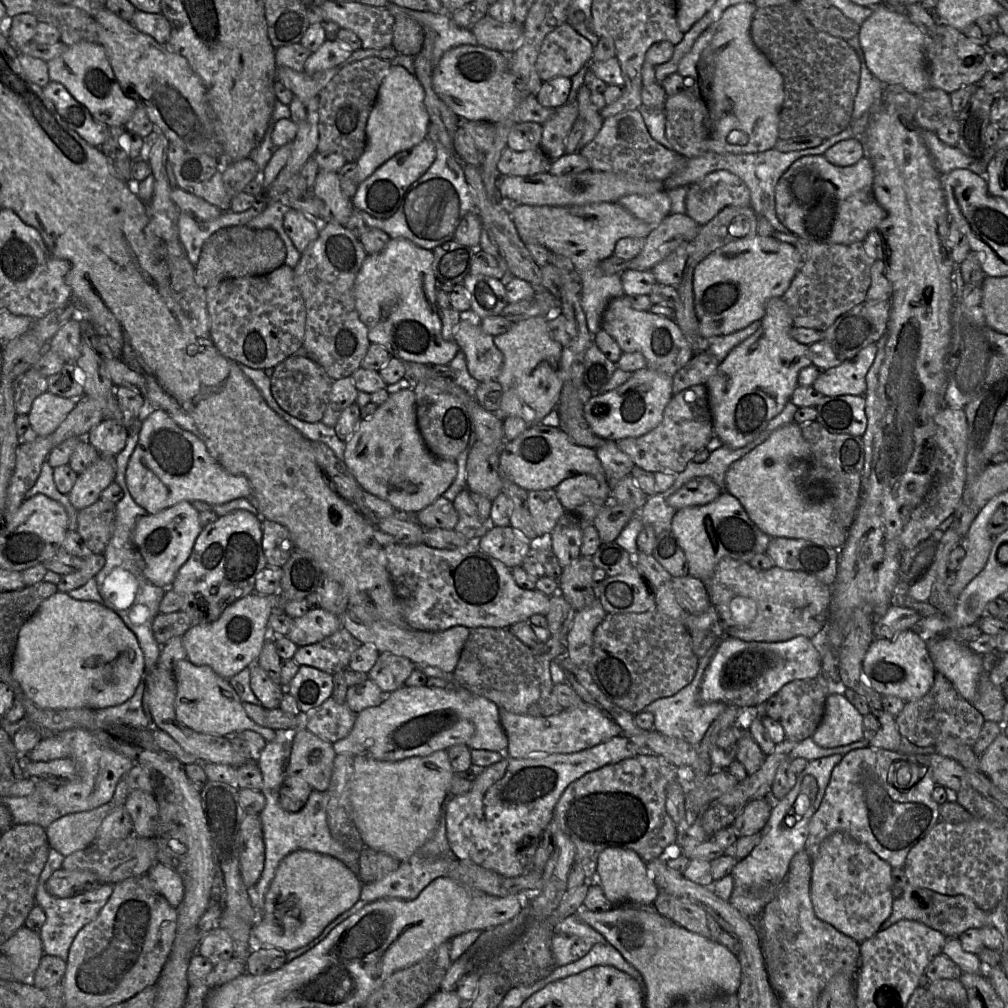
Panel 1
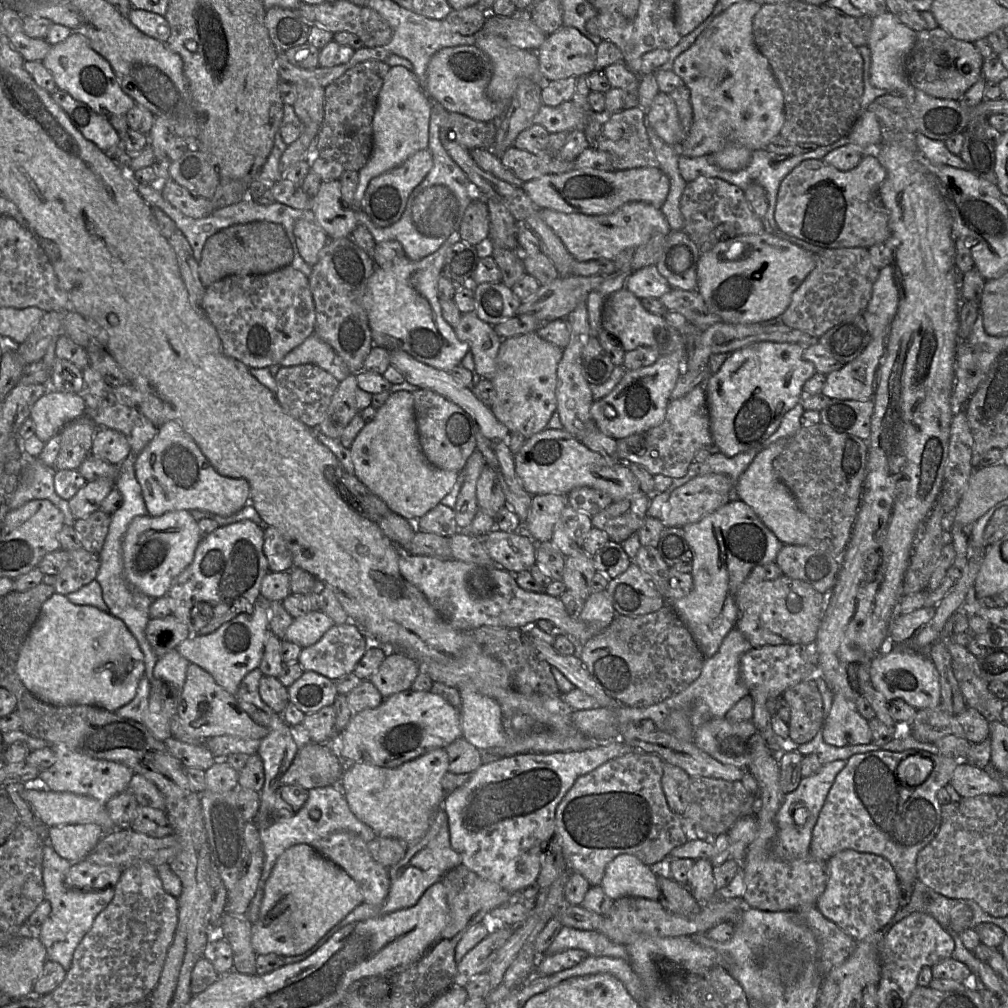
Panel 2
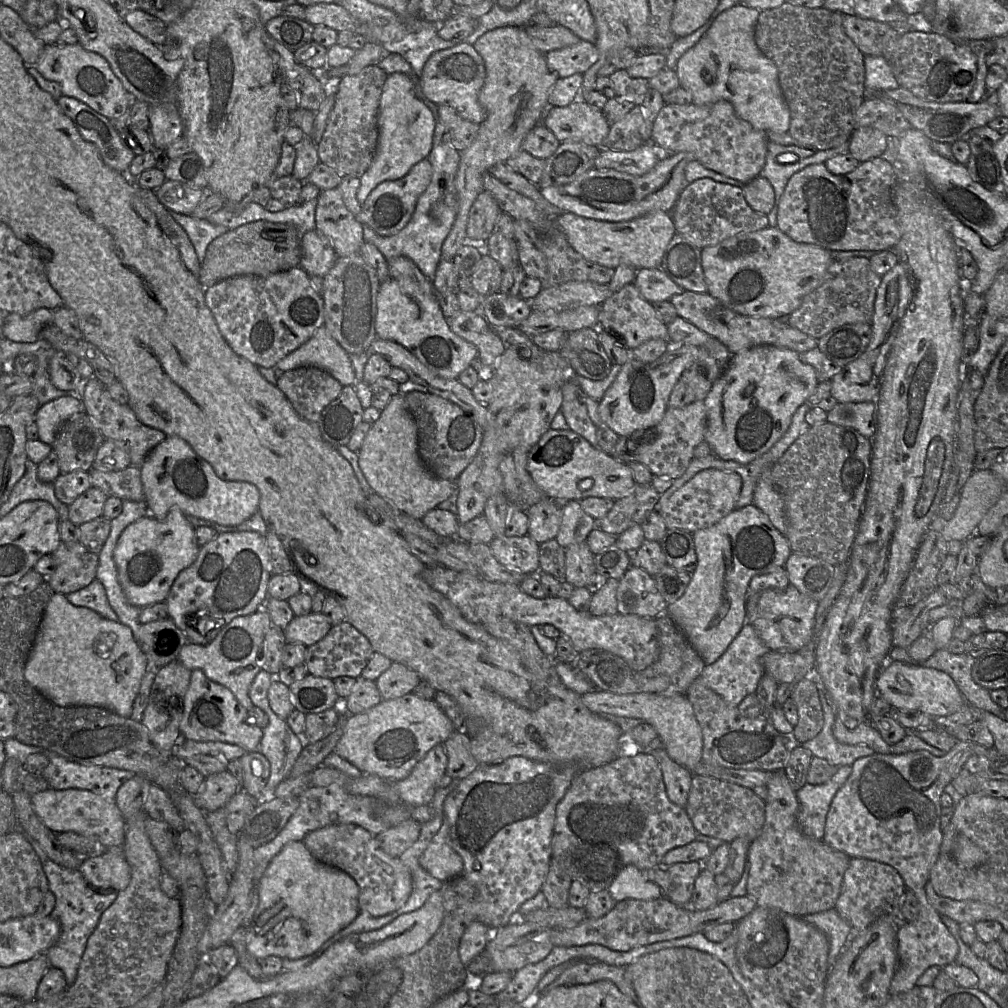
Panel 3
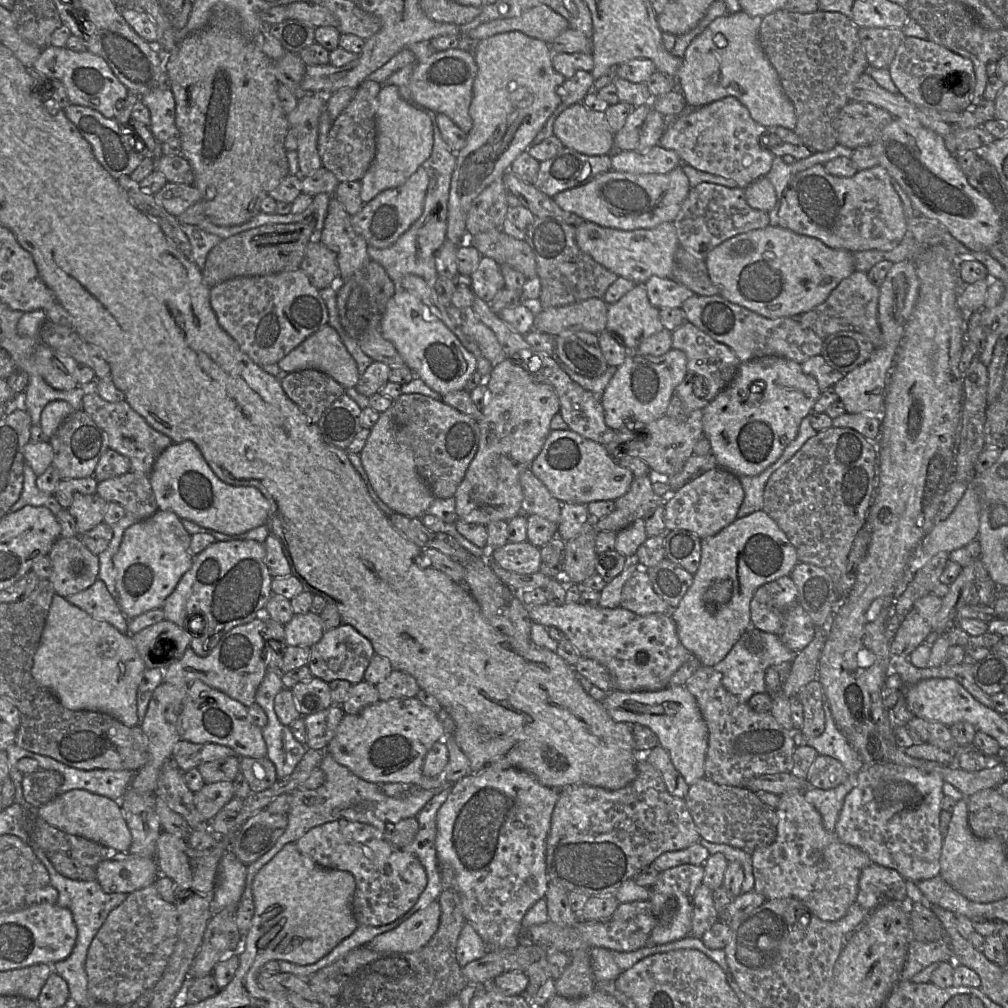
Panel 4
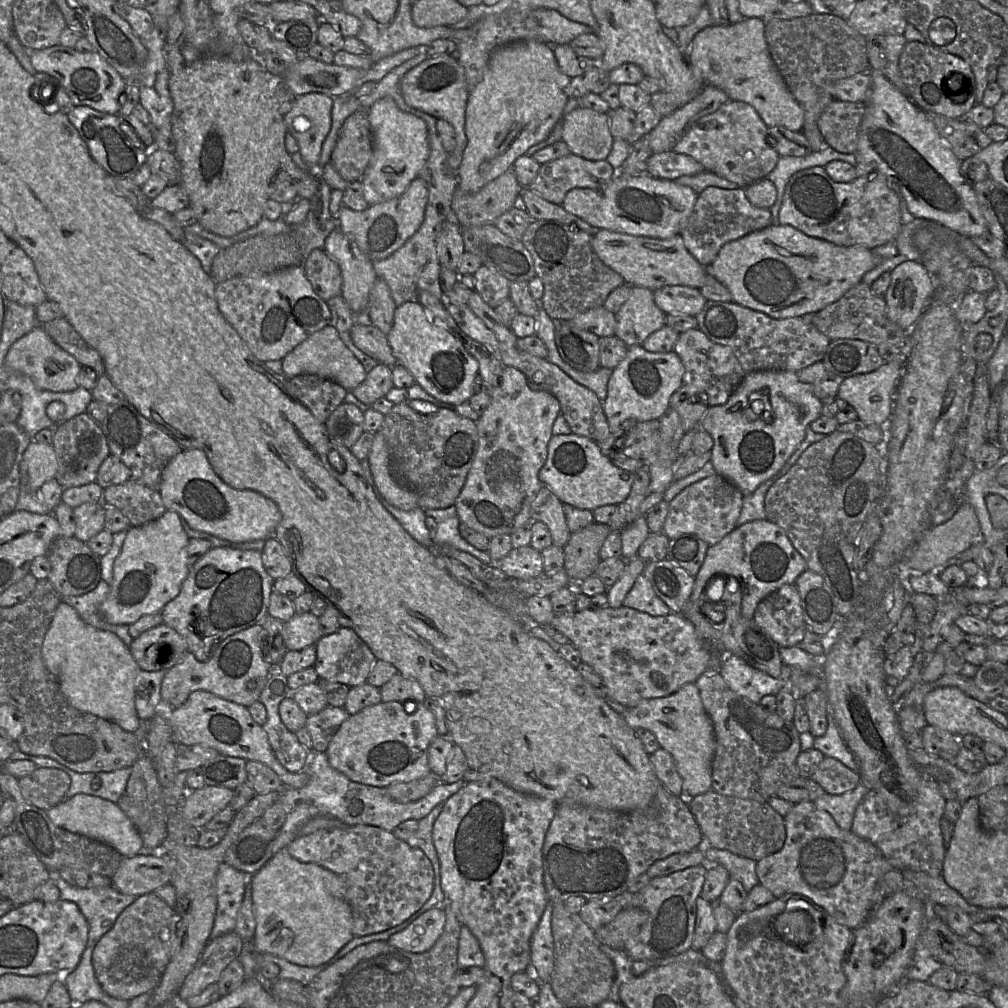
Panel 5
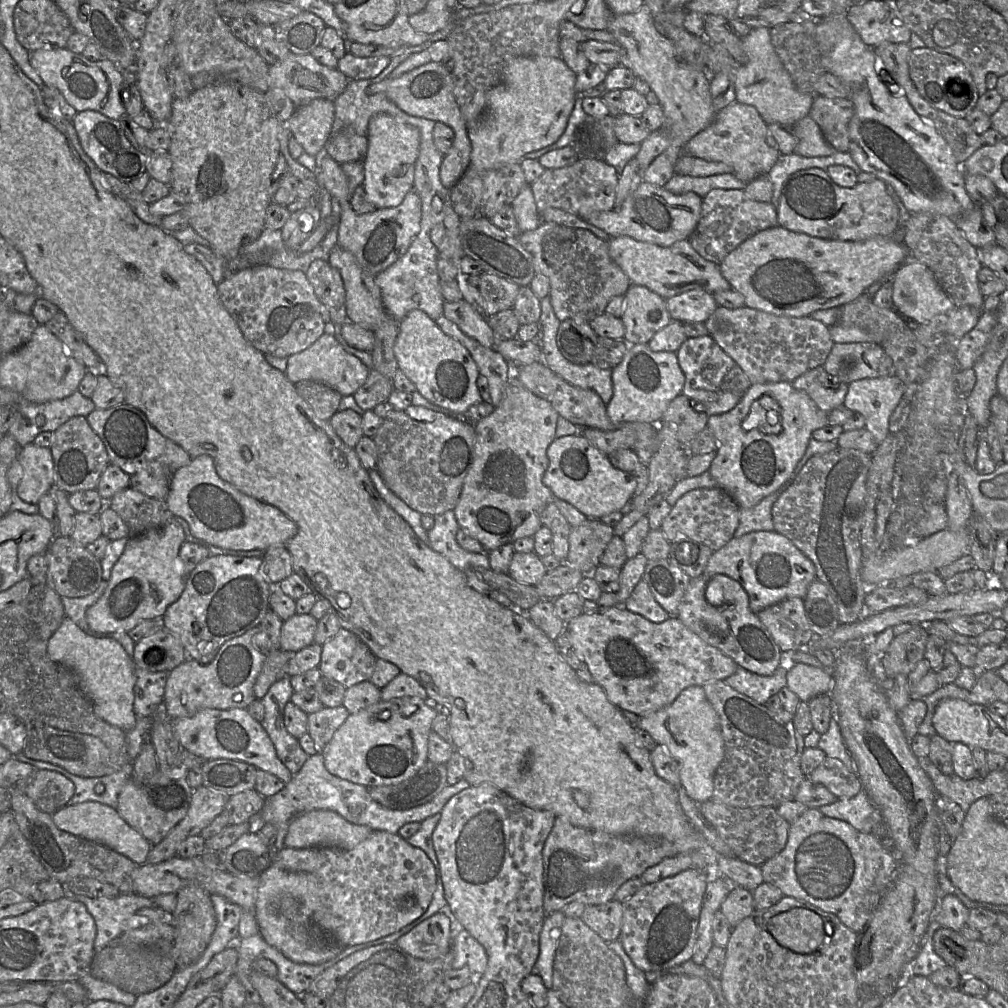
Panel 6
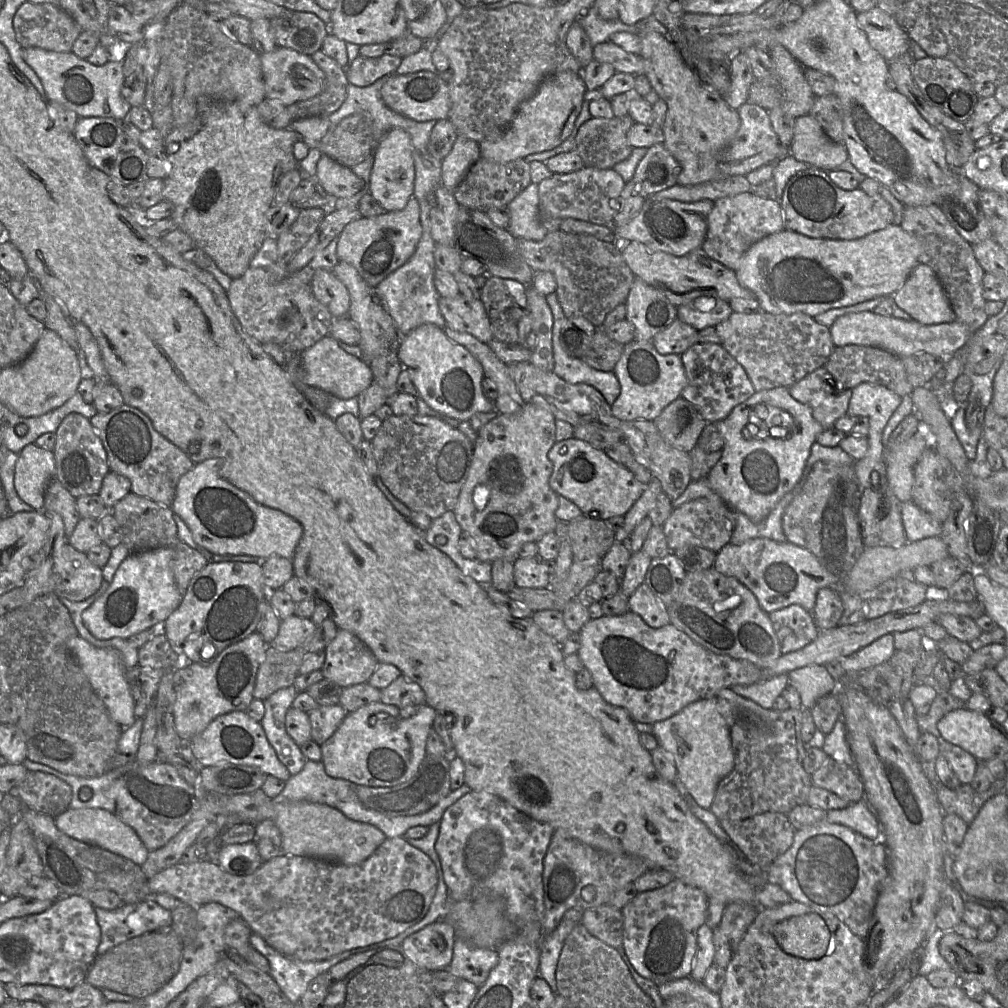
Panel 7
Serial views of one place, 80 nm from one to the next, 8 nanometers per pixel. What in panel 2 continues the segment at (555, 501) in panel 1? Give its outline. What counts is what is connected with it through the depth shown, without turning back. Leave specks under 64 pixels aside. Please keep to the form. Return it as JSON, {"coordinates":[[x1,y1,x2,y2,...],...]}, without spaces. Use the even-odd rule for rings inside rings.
{"coordinates":[[533,495,529,515,522,525,522,530,536,543,550,541,555,525,566,506,567,499,564,495]]}

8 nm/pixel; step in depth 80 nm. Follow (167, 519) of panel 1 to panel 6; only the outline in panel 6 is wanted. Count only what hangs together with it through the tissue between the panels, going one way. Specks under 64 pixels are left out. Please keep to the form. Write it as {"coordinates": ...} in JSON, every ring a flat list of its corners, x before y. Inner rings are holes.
{"coordinates":[[175,518,162,528,150,529,139,535,130,535,122,555,112,568,106,590,86,611,89,626,98,633,128,632,143,620,161,619,168,606,181,596,185,588,188,575,184,574,179,556,180,548,185,541,183,528]]}

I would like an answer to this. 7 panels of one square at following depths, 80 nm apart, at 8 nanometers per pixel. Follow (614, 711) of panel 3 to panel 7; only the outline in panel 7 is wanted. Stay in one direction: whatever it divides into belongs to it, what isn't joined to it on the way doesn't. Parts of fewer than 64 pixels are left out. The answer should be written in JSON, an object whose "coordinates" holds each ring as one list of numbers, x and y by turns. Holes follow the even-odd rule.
{"coordinates":[[716,698,695,701,672,717,652,726,652,734,673,759,677,778,696,803,710,809,718,783,734,768,734,752,729,727,717,709]]}

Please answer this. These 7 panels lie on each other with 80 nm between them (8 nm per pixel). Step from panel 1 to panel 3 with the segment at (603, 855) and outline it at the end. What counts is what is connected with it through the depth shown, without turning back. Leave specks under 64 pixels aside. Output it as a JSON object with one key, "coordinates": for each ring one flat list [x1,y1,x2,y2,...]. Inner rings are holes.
{"coordinates":[[634,865,625,866,612,881,608,891,616,902,624,899,652,900,662,897,661,888,648,880,644,872]]}

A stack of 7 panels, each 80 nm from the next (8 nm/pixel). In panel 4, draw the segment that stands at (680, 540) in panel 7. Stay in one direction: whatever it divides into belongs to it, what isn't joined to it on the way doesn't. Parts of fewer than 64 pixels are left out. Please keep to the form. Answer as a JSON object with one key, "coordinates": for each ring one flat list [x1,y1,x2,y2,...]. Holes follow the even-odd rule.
{"coordinates":[[721,467,711,469,688,481,664,503,666,531,687,530,701,539,714,536,737,519,744,491,737,475]]}

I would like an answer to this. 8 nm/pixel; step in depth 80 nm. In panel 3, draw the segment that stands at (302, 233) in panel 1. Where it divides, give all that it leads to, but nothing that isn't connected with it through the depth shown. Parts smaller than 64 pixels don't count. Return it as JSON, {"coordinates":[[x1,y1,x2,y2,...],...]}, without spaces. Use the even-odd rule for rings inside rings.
{"coordinates":[[317,229,302,236,301,251,300,267,312,277,324,277,338,257,331,241]]}

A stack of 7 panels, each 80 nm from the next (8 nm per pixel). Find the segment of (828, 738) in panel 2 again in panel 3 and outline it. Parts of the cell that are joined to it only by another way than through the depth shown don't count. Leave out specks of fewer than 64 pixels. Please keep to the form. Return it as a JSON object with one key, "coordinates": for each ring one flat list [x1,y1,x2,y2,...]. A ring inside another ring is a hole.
{"coordinates":[[837,713,832,731,834,737,840,743,848,745,864,744,872,748,875,753,892,753,891,745,883,740,869,719,861,721,854,728,848,728]]}

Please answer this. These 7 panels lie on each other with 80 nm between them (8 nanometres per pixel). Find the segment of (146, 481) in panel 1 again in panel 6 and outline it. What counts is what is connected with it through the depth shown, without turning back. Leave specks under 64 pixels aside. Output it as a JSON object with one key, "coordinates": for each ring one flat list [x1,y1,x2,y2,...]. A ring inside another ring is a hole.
{"coordinates":[[200,455,191,459,188,465,178,469,172,478,166,504,174,517,183,518,190,528,191,534,210,544,230,550,261,550,266,551,272,546,286,546,286,543,296,535,296,523,280,509,257,500,237,490,226,482,216,472,213,458]]}

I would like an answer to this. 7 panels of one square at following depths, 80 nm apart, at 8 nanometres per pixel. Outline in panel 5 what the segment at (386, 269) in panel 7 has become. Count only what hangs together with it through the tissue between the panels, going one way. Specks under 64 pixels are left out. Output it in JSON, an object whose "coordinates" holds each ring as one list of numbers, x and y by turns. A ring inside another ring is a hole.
{"coordinates":[[417,176,401,196,370,205,366,210,355,211,342,205,338,215,339,227,371,261,383,260,403,246,420,228,427,202,427,183]]}

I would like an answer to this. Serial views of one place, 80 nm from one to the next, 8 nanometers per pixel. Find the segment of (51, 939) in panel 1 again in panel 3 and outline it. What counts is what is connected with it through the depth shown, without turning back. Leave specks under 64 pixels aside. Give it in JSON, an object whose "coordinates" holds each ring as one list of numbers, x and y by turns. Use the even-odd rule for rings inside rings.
{"coordinates":[[19,824,15,825,13,831,22,833,33,847,47,877,49,891,55,895,55,907,50,916,59,922,61,931,57,942,46,951,46,955,51,966,63,971,67,986,70,986,76,980,88,938,95,930,103,912,116,900,118,892,100,893,85,881,78,870,68,869,53,862,40,844]]}

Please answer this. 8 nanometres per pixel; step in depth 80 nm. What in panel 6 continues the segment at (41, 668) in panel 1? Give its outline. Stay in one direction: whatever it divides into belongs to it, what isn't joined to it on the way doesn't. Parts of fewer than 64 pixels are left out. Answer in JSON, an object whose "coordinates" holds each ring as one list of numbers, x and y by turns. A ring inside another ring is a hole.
{"coordinates":[[66,616,49,639,47,653,53,661,74,672,80,689,92,701,99,718,125,732,136,726,133,707,136,665,117,640,88,635]]}

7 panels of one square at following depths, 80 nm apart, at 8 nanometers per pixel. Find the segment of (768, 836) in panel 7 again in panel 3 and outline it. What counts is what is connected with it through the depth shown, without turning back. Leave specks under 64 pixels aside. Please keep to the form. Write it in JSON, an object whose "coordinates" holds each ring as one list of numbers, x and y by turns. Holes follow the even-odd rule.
{"coordinates":[[693,774,685,809,698,833,727,843,738,837,752,842,765,822,765,801,752,789,704,775]]}

